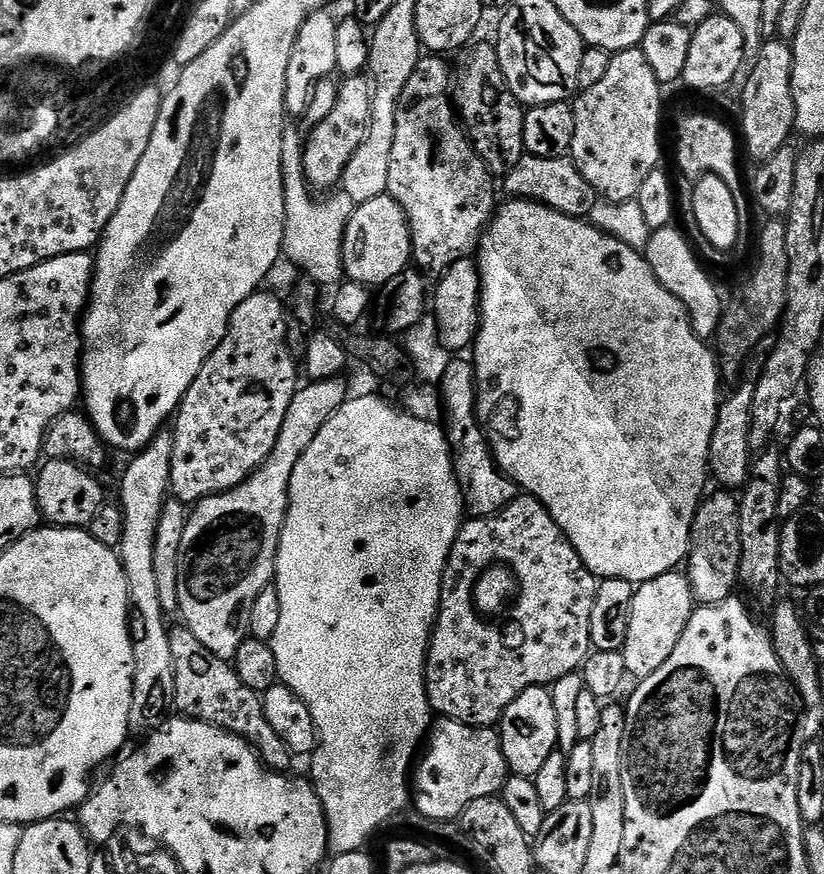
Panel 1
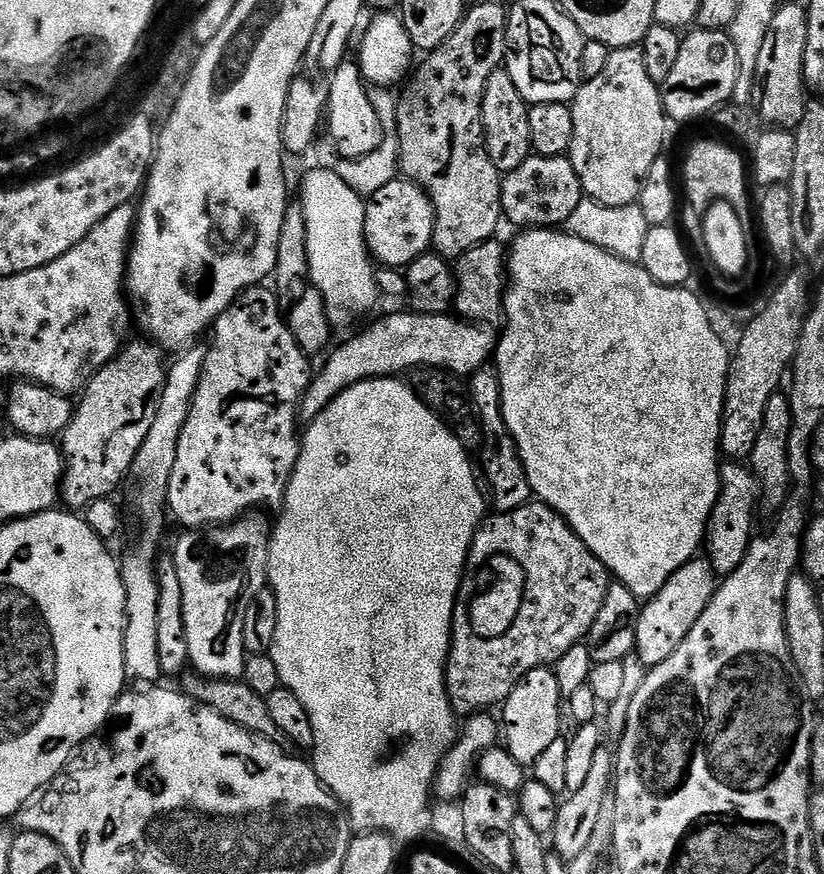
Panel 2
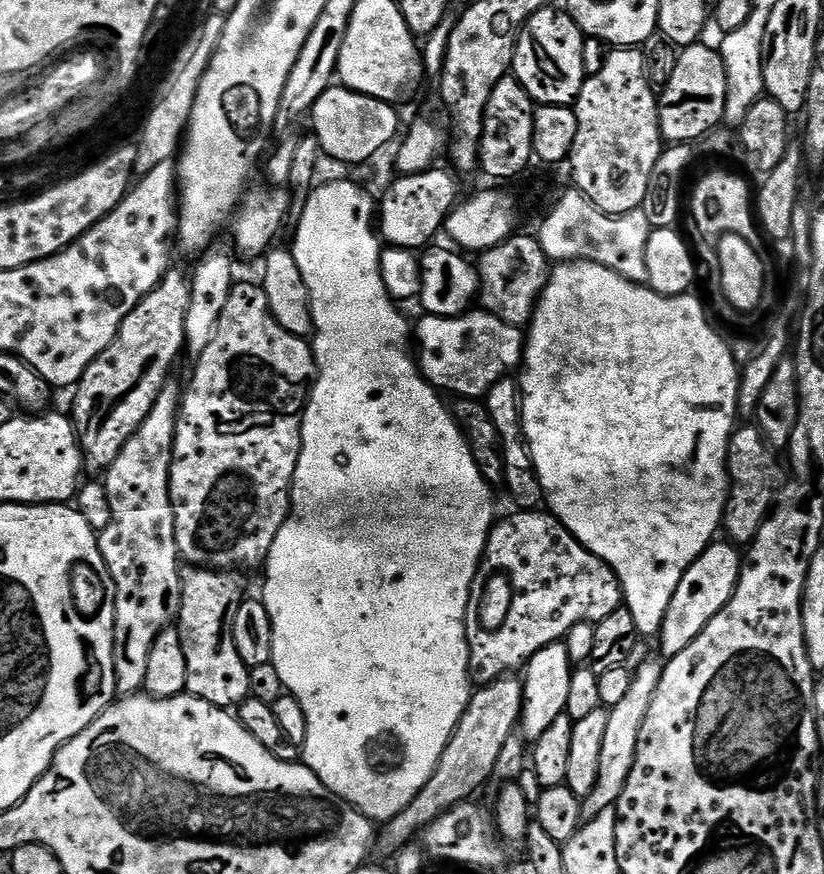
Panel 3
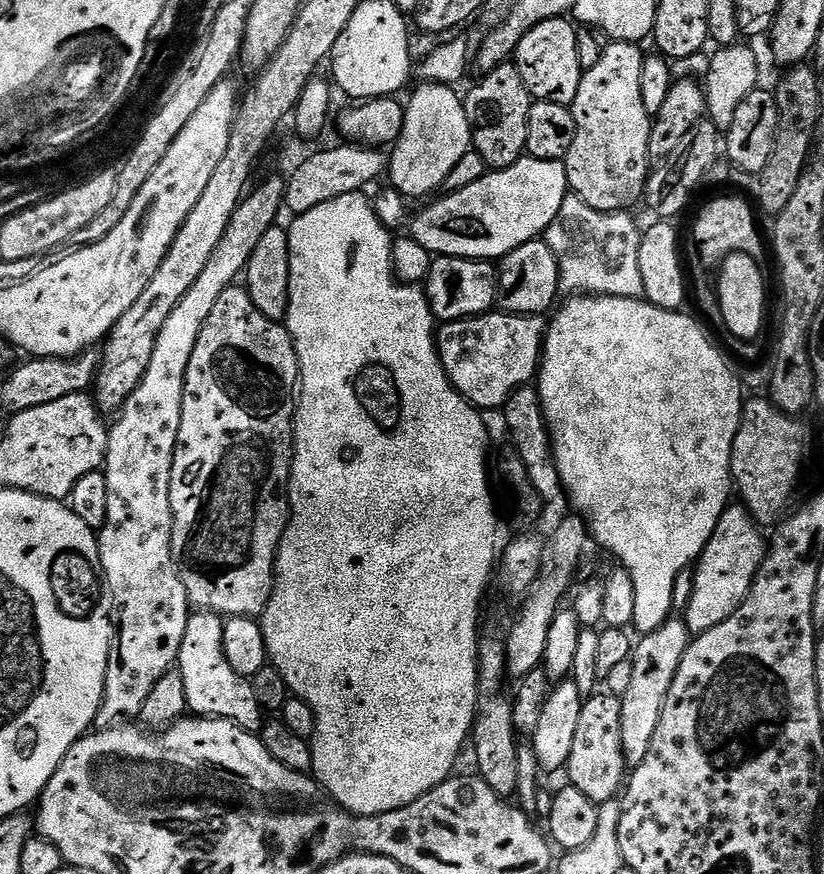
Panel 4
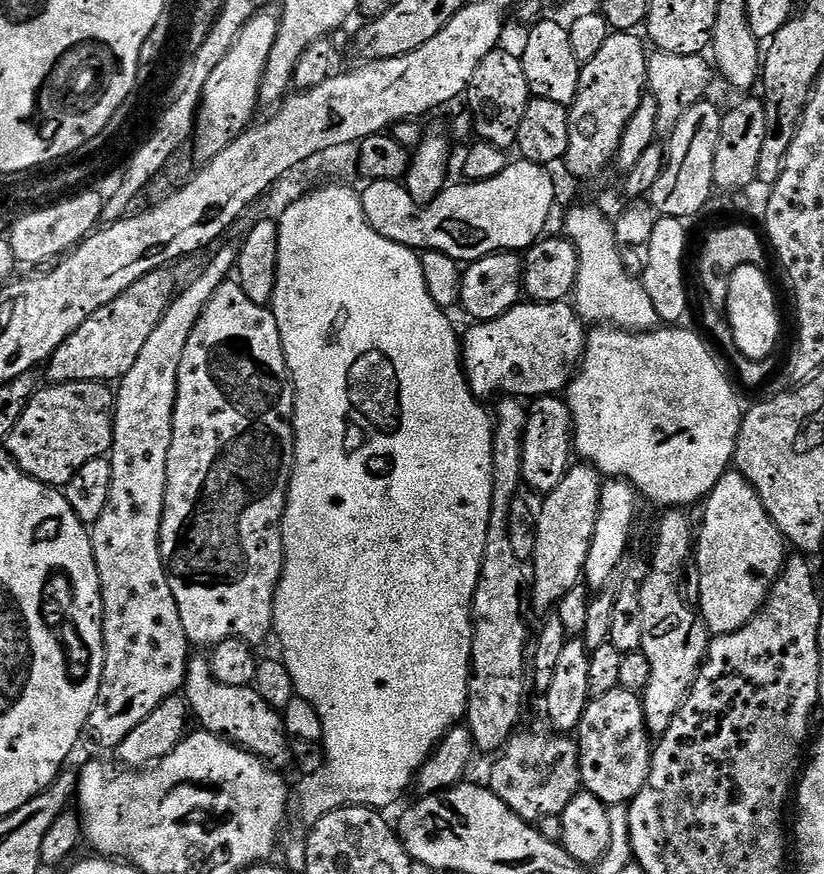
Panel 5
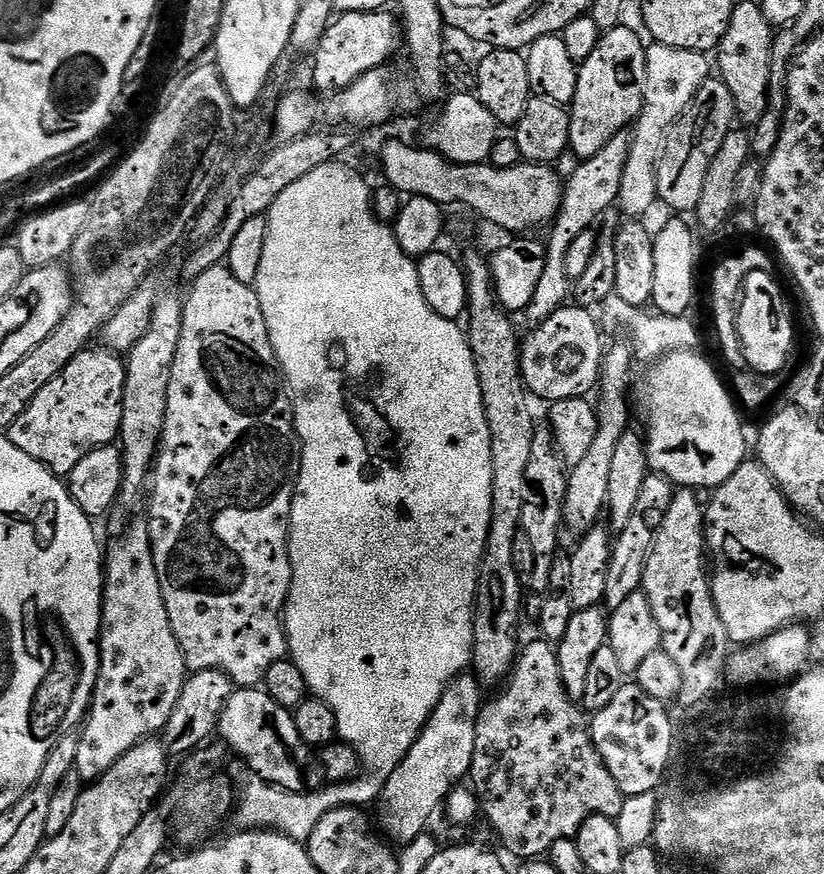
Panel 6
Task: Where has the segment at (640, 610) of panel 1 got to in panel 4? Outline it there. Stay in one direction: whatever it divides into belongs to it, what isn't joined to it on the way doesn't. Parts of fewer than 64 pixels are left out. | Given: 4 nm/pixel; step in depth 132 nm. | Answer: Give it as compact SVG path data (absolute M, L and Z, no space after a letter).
M725 507L714 526L710 542L694 565L696 573L692 576L692 593L688 596L688 609L682 613L682 619L692 634L705 632L726 622L726 618L742 606L766 555L765 537L764 540L760 537L761 529L748 515L748 509L732 507Z

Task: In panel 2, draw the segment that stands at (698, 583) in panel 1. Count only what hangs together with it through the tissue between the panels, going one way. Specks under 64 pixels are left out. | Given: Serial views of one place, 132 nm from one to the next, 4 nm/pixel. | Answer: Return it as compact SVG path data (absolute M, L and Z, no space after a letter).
M728 462L720 470L720 493L714 502L714 510L708 519L708 528L704 531L703 551L709 567L717 577L734 574L746 558L748 546L754 539L752 532L752 507L760 502L760 483L756 481L751 467L744 462Z

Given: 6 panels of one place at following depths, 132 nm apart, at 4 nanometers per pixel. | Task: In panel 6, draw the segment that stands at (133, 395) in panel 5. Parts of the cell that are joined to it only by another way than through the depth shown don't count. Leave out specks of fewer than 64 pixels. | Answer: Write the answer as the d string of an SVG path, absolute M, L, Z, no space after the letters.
M143 519L136 520L108 548L108 560L104 565L104 607L100 610L100 669L96 675L96 688L92 691L92 703L86 713L84 732L79 733L78 758L74 771L85 782L91 782L126 750L138 746L138 742L163 733L174 706L181 703L186 679L184 655L174 638L170 626L170 614L166 614L166 602L162 598L162 586L158 582L158 570L152 557L152 539Z

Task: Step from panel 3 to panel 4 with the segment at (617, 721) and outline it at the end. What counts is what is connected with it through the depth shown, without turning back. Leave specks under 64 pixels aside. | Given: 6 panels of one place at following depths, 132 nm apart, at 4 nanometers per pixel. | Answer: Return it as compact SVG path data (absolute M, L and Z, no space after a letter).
M669 618L658 630L641 635L635 641L630 657L632 662L630 686L622 697L622 750L629 769L637 768L650 750L650 738L658 727L658 718L666 702L666 694L674 682L674 674L690 643L687 624L680 618Z

